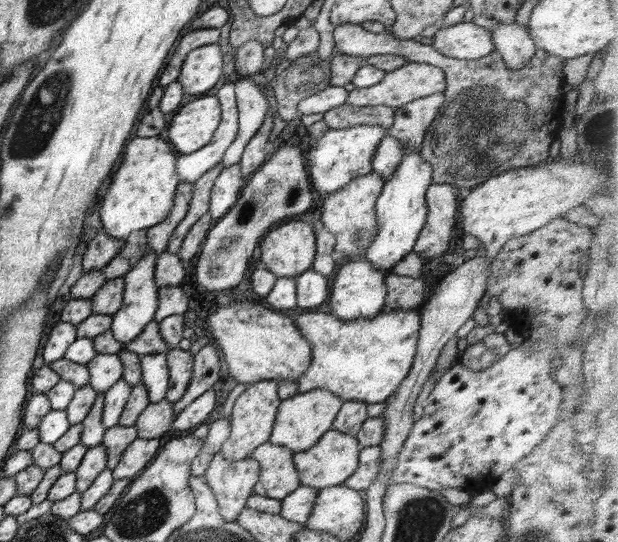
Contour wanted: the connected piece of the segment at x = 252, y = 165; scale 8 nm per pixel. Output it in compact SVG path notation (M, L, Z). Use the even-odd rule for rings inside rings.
M269 110L265 116L264 124L260 126L256 135L248 142L246 150L240 160L240 170L243 172L245 178L250 177L266 163L266 156L270 148L268 137L273 128L273 121L275 116Z

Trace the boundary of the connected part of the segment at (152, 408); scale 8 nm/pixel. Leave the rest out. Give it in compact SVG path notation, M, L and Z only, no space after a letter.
M164 399L156 404L150 403L136 419L135 427L140 438L159 439L173 426L174 404Z

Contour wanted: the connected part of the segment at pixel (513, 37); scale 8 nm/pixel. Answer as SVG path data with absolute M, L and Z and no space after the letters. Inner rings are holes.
M518 21L498 25L495 29L491 29L490 31L496 52L501 54L501 57L509 69L522 68L537 51L536 45L527 27L520 24Z

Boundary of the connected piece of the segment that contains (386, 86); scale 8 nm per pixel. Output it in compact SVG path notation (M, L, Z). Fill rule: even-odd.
M406 63L400 68L387 72L384 78L370 88L355 88L348 93L346 104L355 107L390 107L399 109L401 106L418 98L444 92L446 88L443 70L430 64Z

